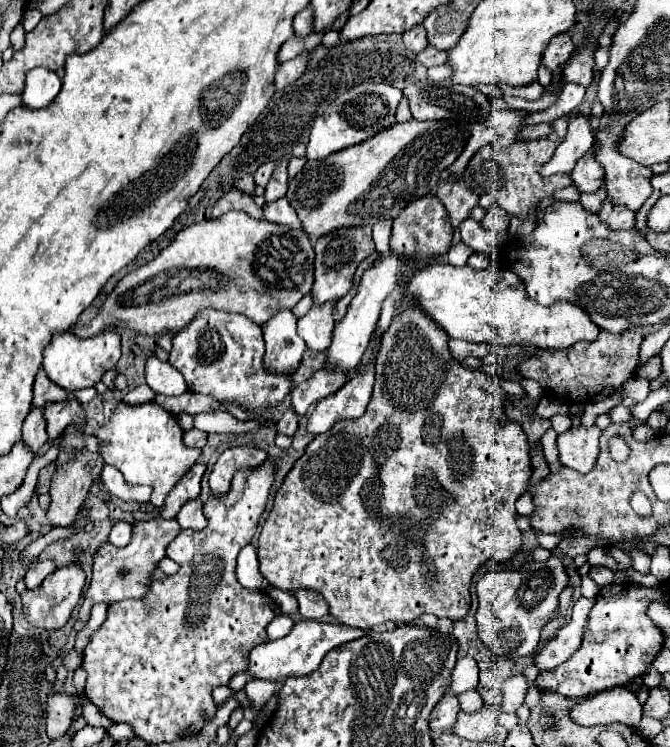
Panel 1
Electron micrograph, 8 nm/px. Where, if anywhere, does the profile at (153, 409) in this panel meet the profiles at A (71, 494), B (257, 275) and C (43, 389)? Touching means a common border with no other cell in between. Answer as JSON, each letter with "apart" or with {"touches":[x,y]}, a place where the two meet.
{"A":{"touches":[102,458]},"B":"apart","C":"apart"}

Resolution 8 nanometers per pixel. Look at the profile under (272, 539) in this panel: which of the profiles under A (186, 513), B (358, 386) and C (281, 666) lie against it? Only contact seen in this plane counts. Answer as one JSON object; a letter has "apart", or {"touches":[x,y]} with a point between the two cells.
{"A":"apart","B":{"touches":[355,416]},"C":{"touches":[350,625]}}

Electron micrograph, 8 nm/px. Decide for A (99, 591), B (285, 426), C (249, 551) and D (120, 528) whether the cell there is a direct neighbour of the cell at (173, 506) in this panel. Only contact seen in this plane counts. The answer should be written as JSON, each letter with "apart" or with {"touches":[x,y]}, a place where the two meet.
{"A":{"touches":[167,518]},"B":"apart","C":"apart","D":"apart"}

